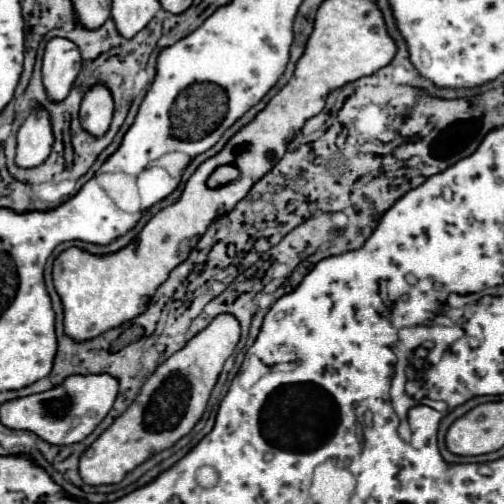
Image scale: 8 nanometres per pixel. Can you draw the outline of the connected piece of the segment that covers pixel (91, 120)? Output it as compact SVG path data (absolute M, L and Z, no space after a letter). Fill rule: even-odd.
M95 85L81 103L81 125L91 137L103 137L113 117L113 97L107 87Z

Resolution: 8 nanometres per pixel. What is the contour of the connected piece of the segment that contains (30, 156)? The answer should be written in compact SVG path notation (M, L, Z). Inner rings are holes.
M33 107L17 133L17 167L31 169L45 163L51 155L54 135L47 111Z

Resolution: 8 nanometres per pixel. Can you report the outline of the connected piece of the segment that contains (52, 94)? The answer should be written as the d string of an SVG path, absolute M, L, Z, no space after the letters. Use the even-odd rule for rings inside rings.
M55 37L47 43L43 57L43 85L53 103L61 103L81 71L81 55L75 43Z

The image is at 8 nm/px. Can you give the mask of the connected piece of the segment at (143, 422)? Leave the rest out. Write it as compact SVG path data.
M217 315L181 351L161 363L141 387L135 403L113 421L107 431L81 455L79 473L87 485L121 483L129 471L145 463L151 455L169 449L185 437L207 409L209 395L217 383L223 363L239 343L239 323L233 315Z

